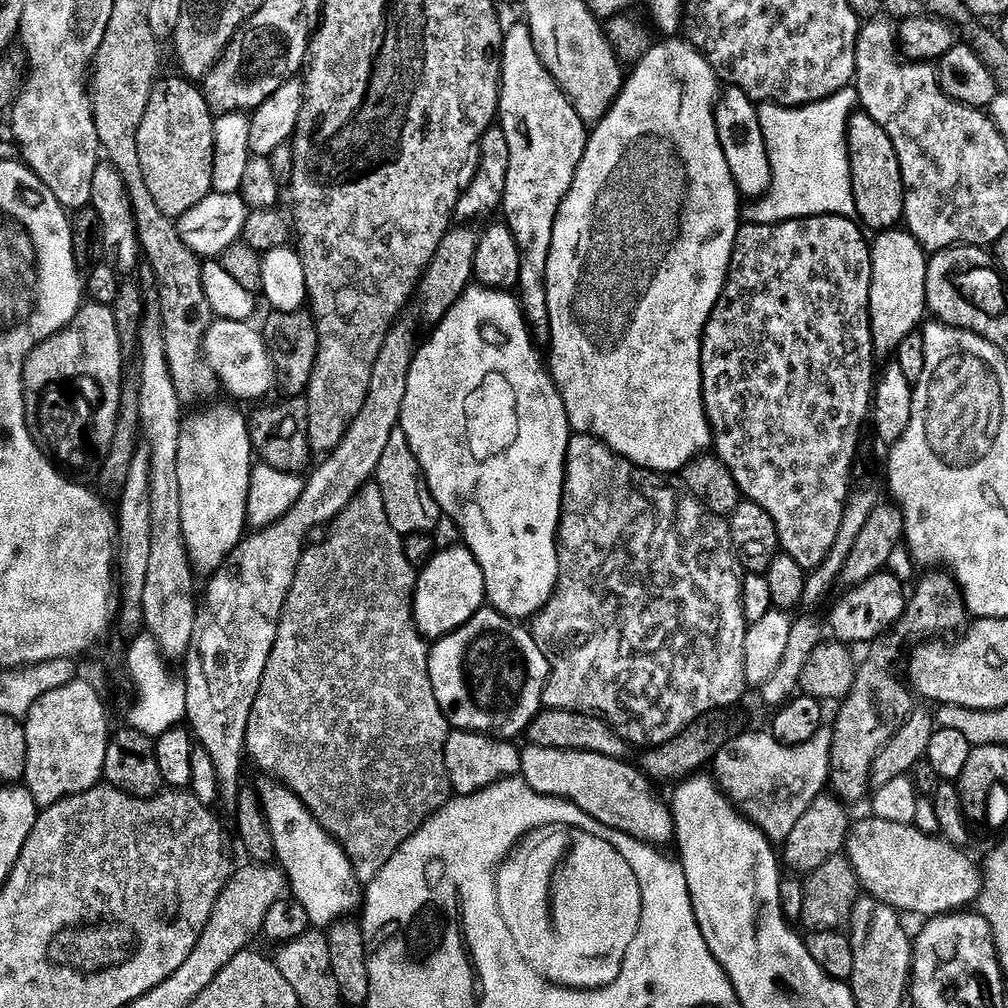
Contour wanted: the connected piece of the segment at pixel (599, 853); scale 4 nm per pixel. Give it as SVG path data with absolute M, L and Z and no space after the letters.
M577 835L574 848L562 867L551 888L552 924L558 934L558 942L562 942L560 954L568 964L556 964L546 972L553 984L563 984L565 988L583 988L598 990L614 978L618 978L626 950L630 942L634 942L634 934L642 922L642 886L638 886L638 878L634 878L632 864L610 846L602 838Z

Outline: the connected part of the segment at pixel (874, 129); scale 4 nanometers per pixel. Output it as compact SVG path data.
M863 110L853 112L848 120L848 161L852 171L852 193L856 203L856 216L862 221L863 227L876 228L875 230L895 229L904 218L904 183L898 154L886 130L882 130L882 126L878 126L878 122L874 122L874 118L870 118Z

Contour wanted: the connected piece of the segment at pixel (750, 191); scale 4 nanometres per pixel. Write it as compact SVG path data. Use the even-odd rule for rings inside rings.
M729 87L727 91L725 96L723 93L719 97L714 108L718 138L722 150L726 154L726 162L730 166L730 174L734 178L736 187L745 197L756 198L768 191L772 180L768 151L764 146L764 135L760 130L758 108L742 90Z

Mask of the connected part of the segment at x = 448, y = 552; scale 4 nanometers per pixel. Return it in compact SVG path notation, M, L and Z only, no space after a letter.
M463 546L443 548L433 555L432 561L426 567L419 569L416 581L416 628L429 642L441 640L458 631L486 604L482 566L478 566L472 551Z

